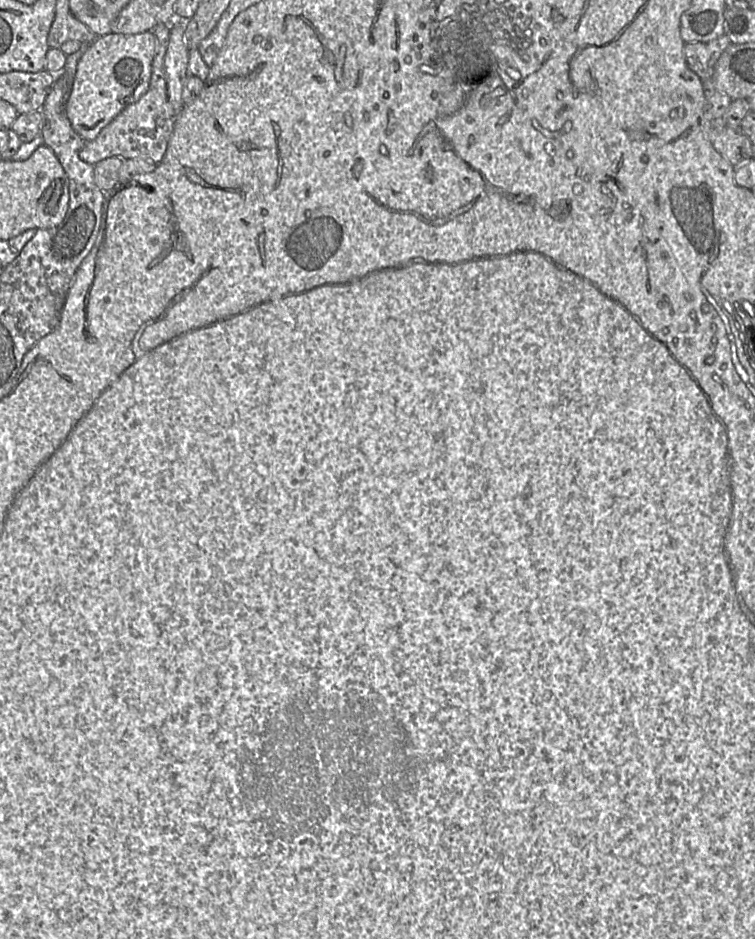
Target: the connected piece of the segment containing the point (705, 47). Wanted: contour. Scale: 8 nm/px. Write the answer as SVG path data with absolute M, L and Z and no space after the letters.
M726 35L708 42L684 43L683 50L687 66L700 78L704 89L714 89L712 76L715 66L730 43Z

